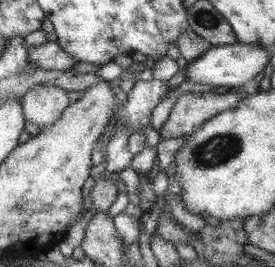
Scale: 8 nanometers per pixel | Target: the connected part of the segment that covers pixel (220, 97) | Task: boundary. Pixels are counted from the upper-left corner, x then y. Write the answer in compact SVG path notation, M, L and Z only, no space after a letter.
M238 89L202 94L186 92L176 99L168 121L160 127L159 133L166 138L190 135L218 113L236 109L240 100L244 100L244 93Z

